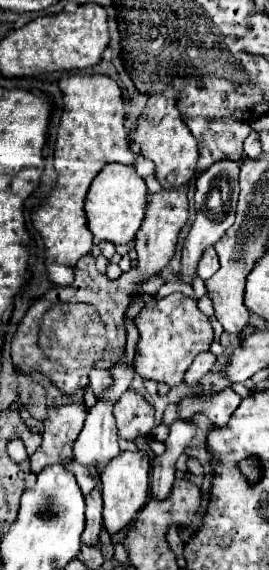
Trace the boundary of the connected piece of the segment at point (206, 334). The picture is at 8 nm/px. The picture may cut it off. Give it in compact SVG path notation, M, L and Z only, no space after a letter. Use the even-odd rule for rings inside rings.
M170 294L158 302L150 302L142 308L142 312L136 316L136 326L140 330L140 342L136 346L136 358L134 358L134 370L144 378L144 380L152 380L158 384L168 384L168 386L178 386L184 380L186 370L190 368L192 360L200 354L210 350L210 344L214 340L214 328L208 320L208 316L204 316L198 308L198 300L196 298L186 298L184 294Z

